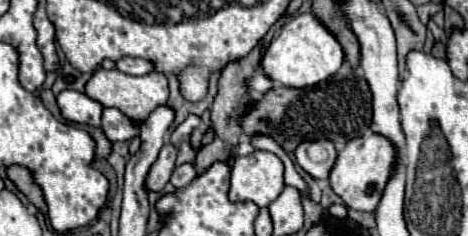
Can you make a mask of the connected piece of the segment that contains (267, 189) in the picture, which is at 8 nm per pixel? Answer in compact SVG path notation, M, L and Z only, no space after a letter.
M254 150L248 156L238 156L232 162L230 198L232 202L256 202L268 206L284 188L284 164L266 150Z

